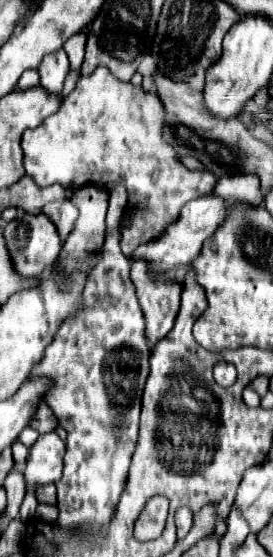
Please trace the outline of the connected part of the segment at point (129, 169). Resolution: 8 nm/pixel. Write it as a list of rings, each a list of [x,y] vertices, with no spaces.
[[[97,67],[91,75],[85,75],[79,79],[77,87],[67,95],[67,99],[63,101],[61,109],[47,117],[37,129],[31,129],[31,131],[25,131],[23,137],[21,137],[21,147],[23,147],[23,153],[25,153],[25,173],[29,177],[35,179],[37,185],[41,187],[47,187],[47,185],[53,185],[53,183],[61,183],[63,187],[67,189],[81,189],[83,185],[97,185],[97,187],[103,187],[103,189],[111,189],[117,181],[125,181],[125,187],[127,187],[127,205],[125,205],[125,221],[123,221],[123,229],[121,229],[121,251],[125,257],[131,259],[131,253],[143,245],[143,243],[149,243],[155,235],[159,235],[171,221],[175,221],[175,217],[179,217],[179,209],[183,209],[183,205],[191,199],[197,199],[197,197],[203,197],[203,195],[209,195],[213,191],[213,183],[215,183],[215,175],[209,171],[209,173],[199,173],[199,171],[189,171],[177,157],[177,151],[173,149],[173,145],[165,143],[163,139],[163,127],[165,127],[165,107],[163,107],[163,101],[161,97],[155,93],[155,91],[145,91],[141,85],[133,85],[131,81],[121,81],[117,79],[107,67]]]

